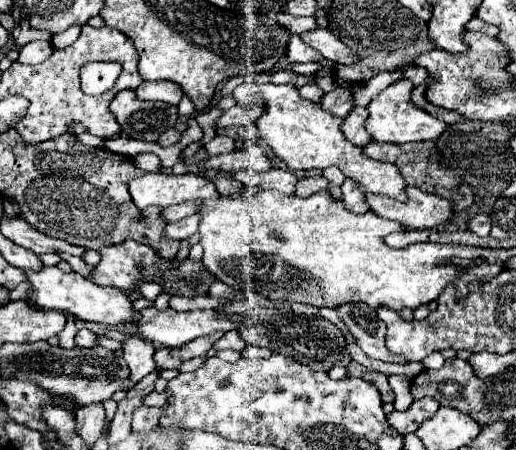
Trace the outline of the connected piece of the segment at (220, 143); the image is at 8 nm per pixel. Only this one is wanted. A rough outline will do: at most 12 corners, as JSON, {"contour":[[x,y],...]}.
{"contour":[[226,135],[208,141],[208,155],[234,151],[234,141]]}

